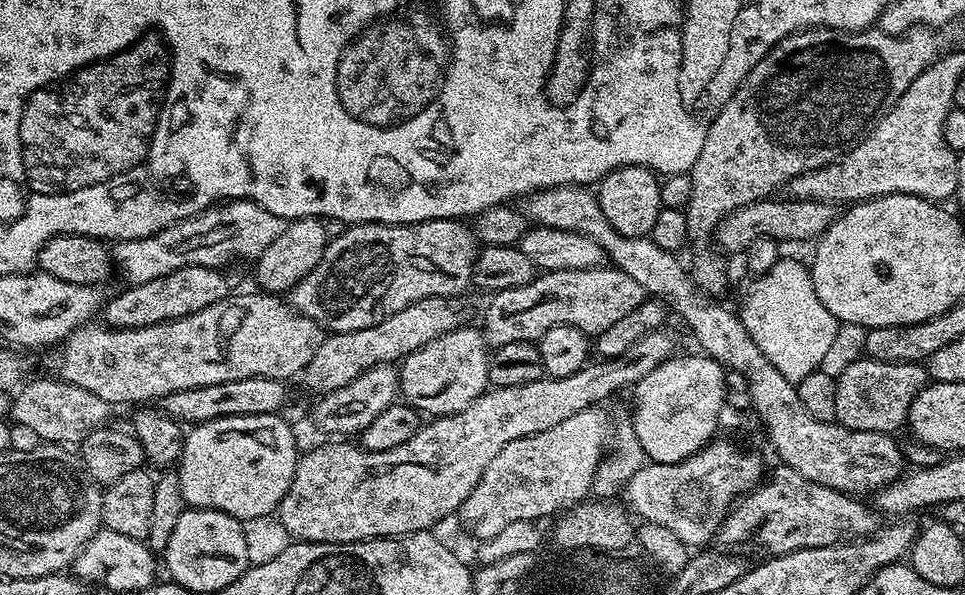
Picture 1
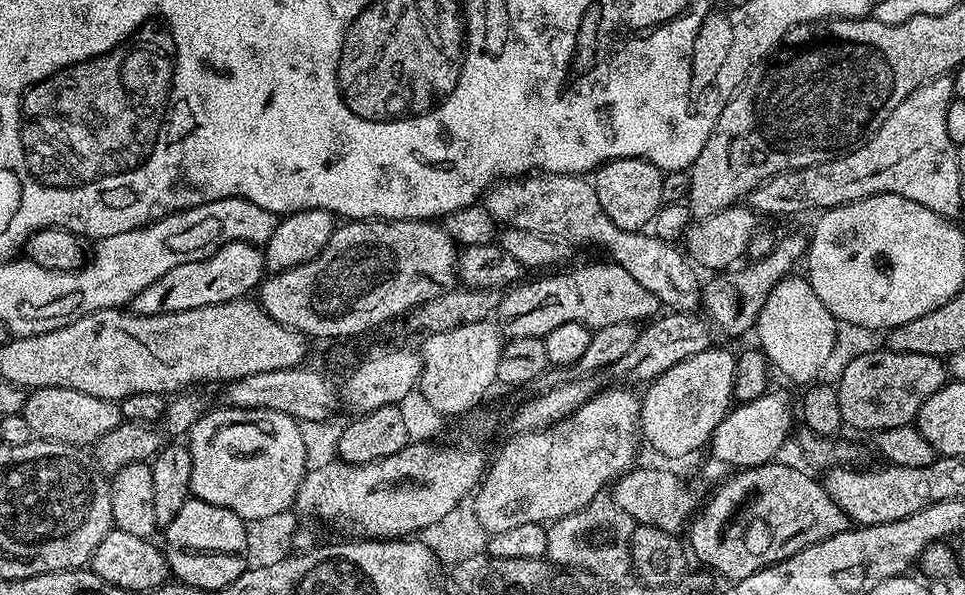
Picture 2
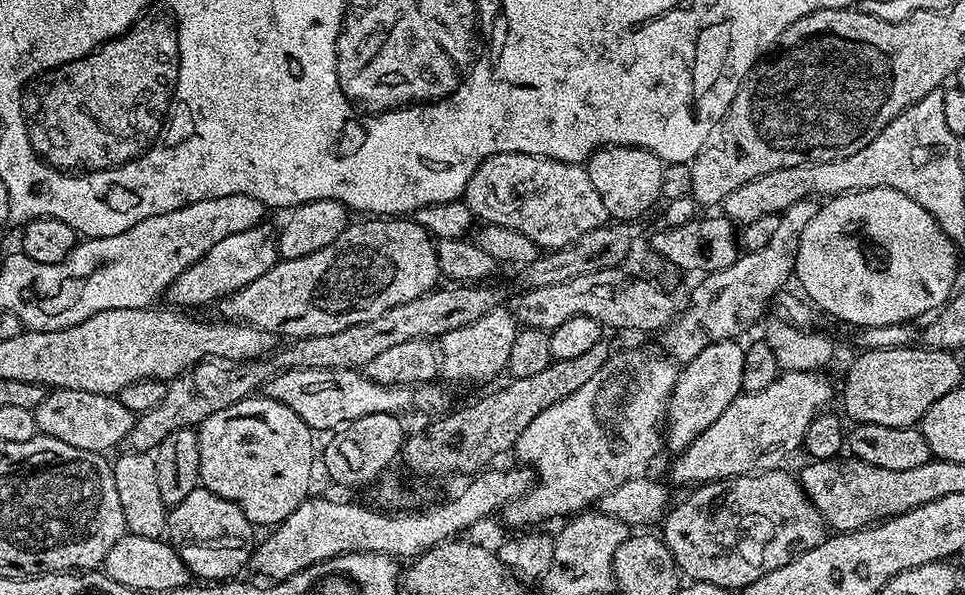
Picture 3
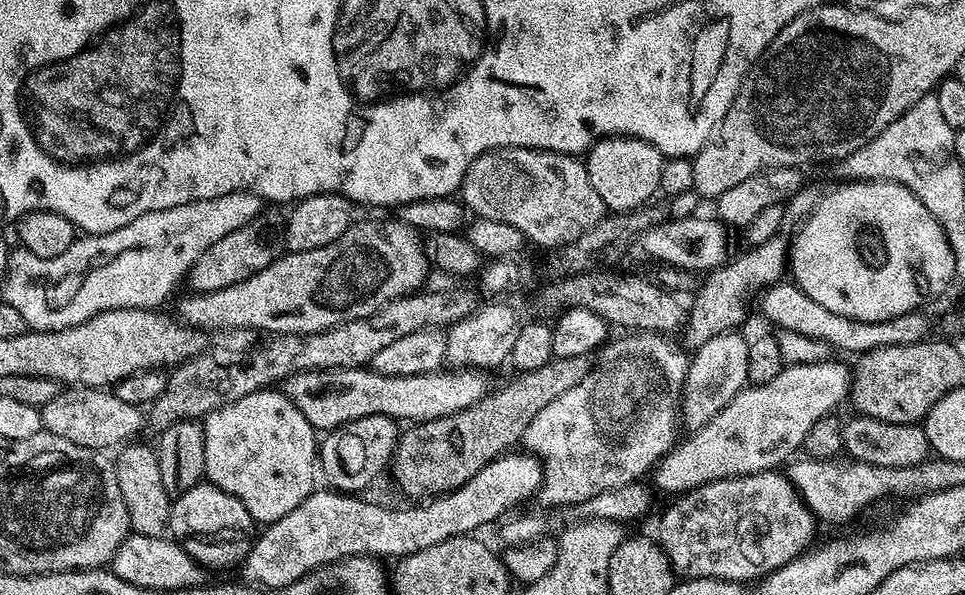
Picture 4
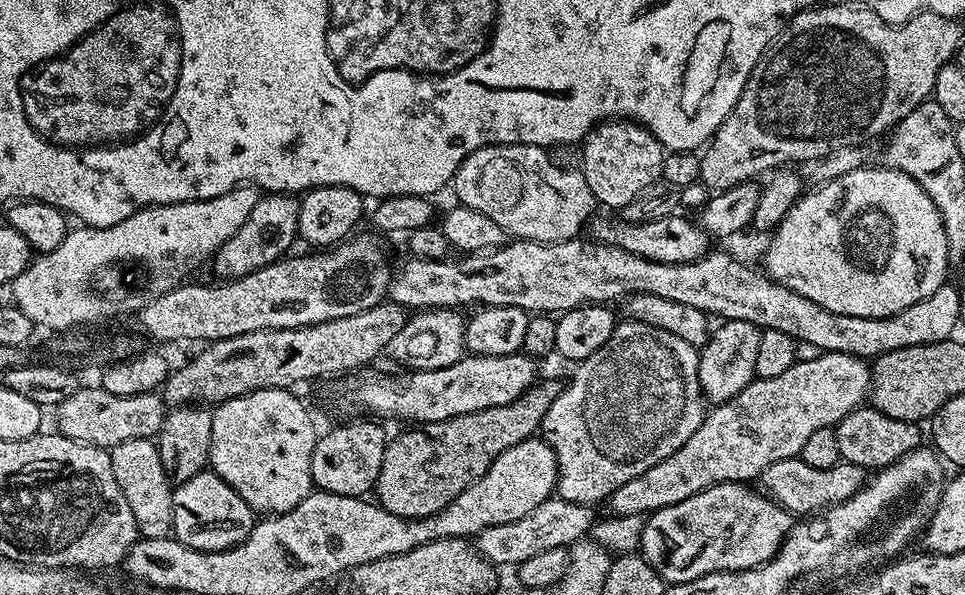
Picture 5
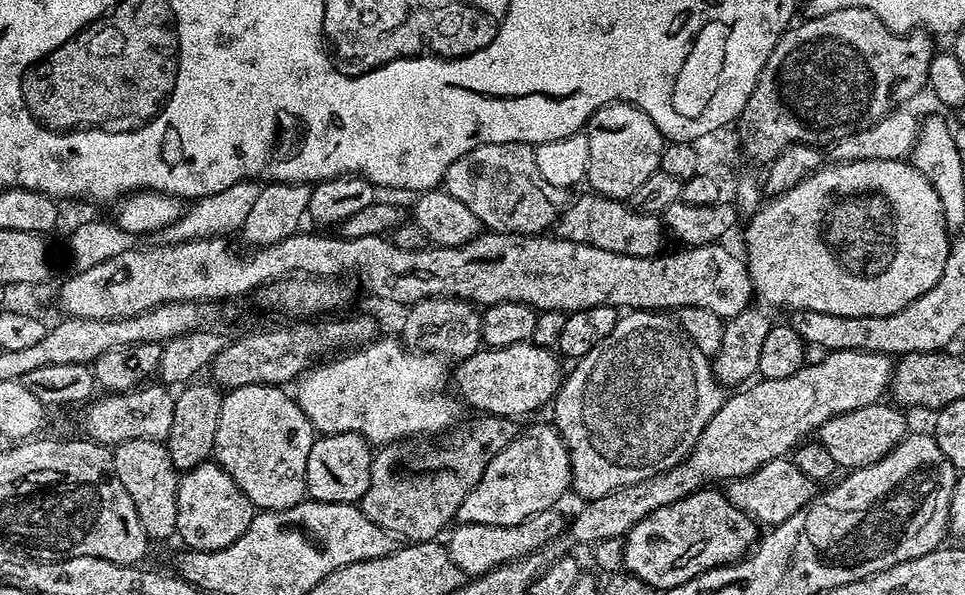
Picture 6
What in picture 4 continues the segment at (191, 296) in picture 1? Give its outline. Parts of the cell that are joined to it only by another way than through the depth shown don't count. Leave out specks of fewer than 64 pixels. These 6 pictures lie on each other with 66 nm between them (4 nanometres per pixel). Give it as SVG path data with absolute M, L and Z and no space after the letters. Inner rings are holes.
M268 206L259 212L253 220L246 222L246 226L234 230L234 234L226 234L226 238L214 242L214 246L210 246L210 250L206 250L206 254L202 254L202 258L198 258L198 262L194 262L192 271L186 277L187 283L192 283L191 291L198 293L226 290L226 286L234 286L237 282L246 282L246 278L258 274L258 270L266 270L266 266L270 266L270 262L274 262L286 251L285 223L285 213L275 207Z

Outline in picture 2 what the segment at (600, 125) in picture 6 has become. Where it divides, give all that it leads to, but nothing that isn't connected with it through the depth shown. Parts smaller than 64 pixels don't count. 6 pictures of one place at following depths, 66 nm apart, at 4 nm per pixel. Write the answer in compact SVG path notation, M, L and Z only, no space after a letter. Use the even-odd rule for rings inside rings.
M618 158L607 160L594 173L594 183L598 194L598 206L618 226L627 232L647 229L655 221L656 211L664 203L662 198L662 178L664 173L642 158Z

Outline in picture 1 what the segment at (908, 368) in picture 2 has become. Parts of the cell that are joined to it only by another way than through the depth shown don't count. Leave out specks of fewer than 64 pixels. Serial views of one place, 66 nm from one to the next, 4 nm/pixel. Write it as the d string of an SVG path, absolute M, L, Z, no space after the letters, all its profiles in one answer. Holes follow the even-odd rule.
M859 359L853 364L846 365L836 376L836 420L850 430L896 434L900 427L903 429L907 425L908 411L914 398L918 398L920 391L927 388L930 383L927 367L923 363Z

